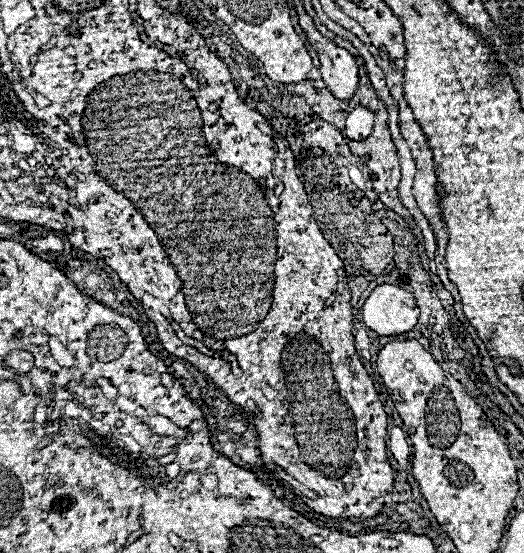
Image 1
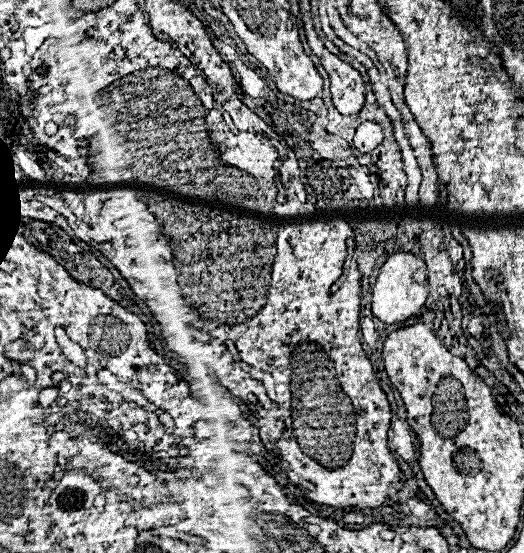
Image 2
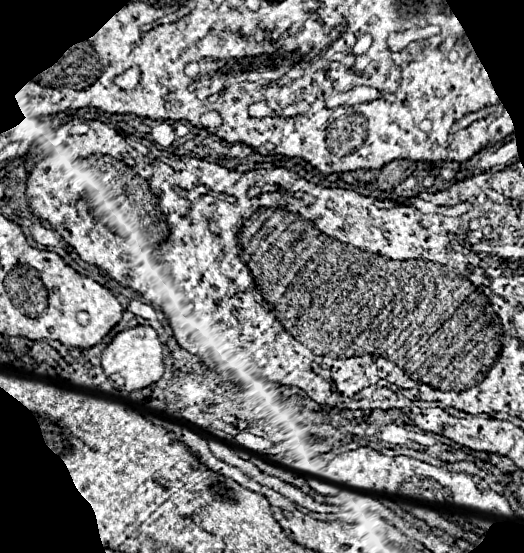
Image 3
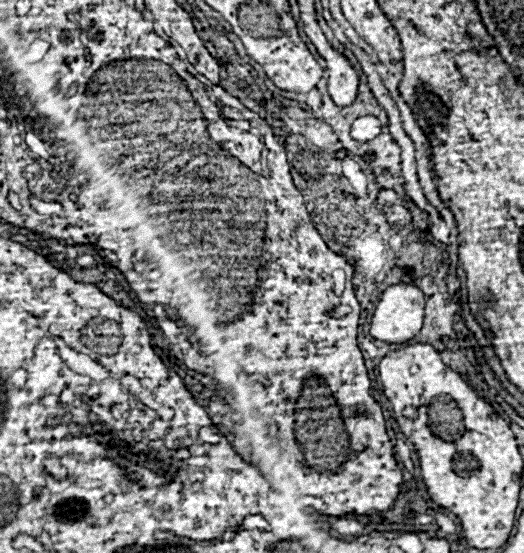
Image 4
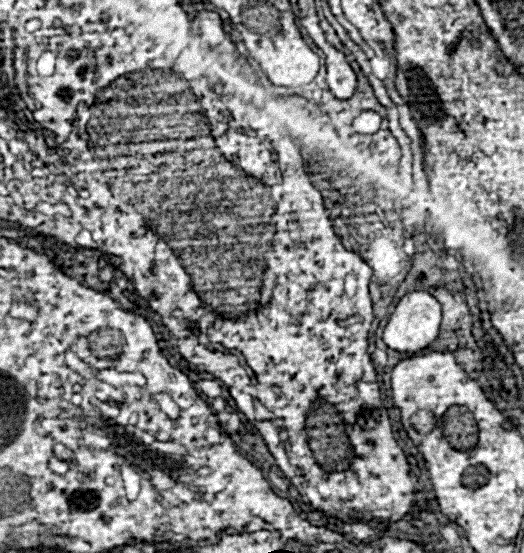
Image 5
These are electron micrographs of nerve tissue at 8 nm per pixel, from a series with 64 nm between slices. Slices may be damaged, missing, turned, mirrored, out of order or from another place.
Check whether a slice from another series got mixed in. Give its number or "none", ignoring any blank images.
none

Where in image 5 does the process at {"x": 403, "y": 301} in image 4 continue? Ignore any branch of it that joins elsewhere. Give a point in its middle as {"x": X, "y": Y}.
{"x": 416, "y": 322}

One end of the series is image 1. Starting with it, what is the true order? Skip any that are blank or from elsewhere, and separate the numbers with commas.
1, 2, 3, 4, 5

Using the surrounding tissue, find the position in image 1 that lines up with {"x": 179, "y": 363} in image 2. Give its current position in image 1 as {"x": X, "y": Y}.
{"x": 176, "y": 364}

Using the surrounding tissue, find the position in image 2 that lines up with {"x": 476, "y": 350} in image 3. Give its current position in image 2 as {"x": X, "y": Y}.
{"x": 132, "y": 93}

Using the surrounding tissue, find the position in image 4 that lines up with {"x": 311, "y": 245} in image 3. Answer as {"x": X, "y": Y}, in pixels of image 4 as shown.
{"x": 189, "y": 265}

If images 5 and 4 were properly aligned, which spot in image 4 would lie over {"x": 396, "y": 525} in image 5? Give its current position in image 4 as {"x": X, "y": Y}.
{"x": 388, "y": 518}

